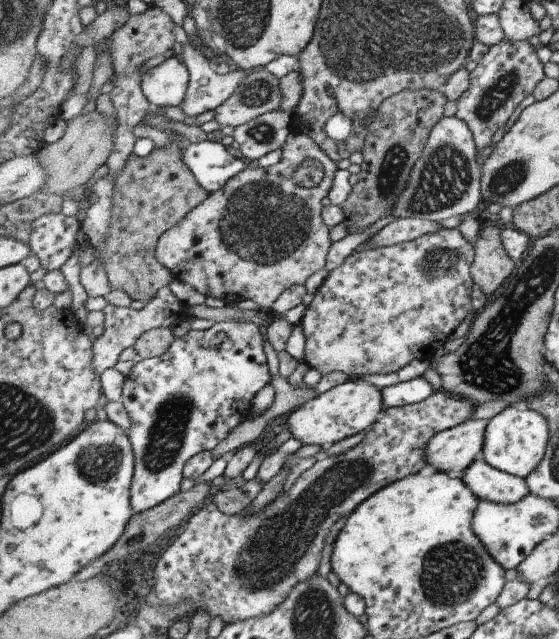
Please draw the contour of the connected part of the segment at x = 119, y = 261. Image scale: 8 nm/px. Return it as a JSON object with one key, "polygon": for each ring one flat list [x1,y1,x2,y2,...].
{"polygon":[[176,134,167,135,170,136,168,144,155,147,144,157,129,153,130,159,116,178,108,235,103,237,105,240,100,249,93,246,95,258,104,261,112,290,126,290,133,300,139,300,144,305,175,279,174,273,157,258,163,234,181,223,210,195,184,161,183,140,187,139]]}

